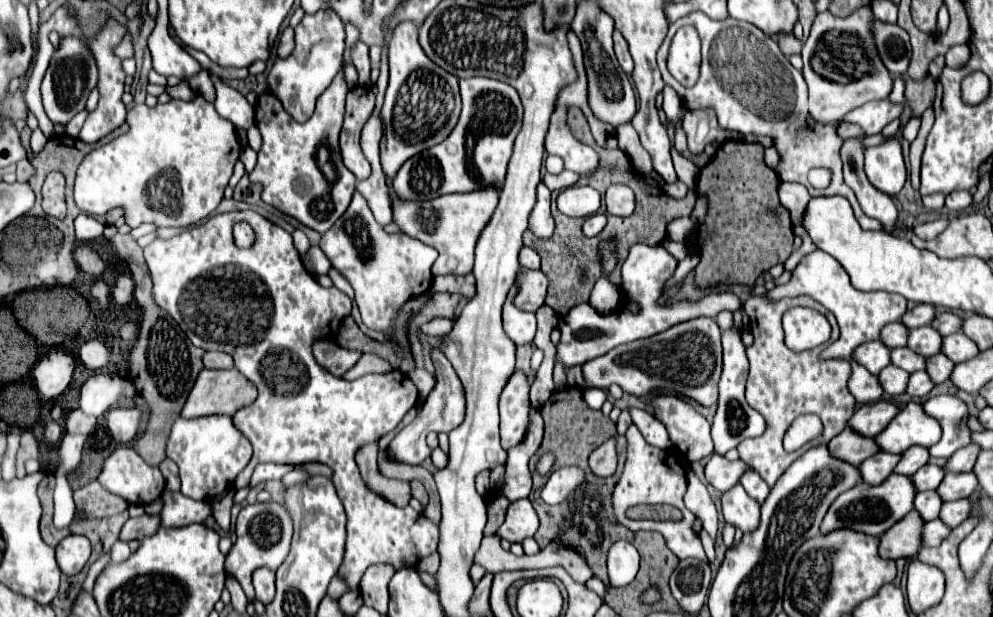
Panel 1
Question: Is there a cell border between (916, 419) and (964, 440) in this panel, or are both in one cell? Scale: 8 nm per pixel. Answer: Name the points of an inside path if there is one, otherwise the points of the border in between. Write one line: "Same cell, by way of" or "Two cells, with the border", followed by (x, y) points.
Two cells, with the border (920, 401), (923, 411), (928, 416), (936, 418), (942, 427), (940, 441), (928, 448)

